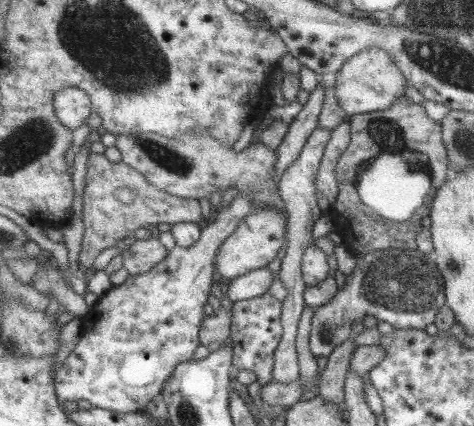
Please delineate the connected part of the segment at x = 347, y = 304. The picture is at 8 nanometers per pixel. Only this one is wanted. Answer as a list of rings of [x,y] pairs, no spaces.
[[[384,249],[355,259],[355,267],[342,288],[325,303],[315,307],[309,332],[309,352],[314,357],[328,354],[344,340],[352,338],[350,325],[362,322],[363,316],[374,316],[394,329],[417,328],[431,330],[436,311],[445,302],[444,283],[433,258],[417,249]]]

